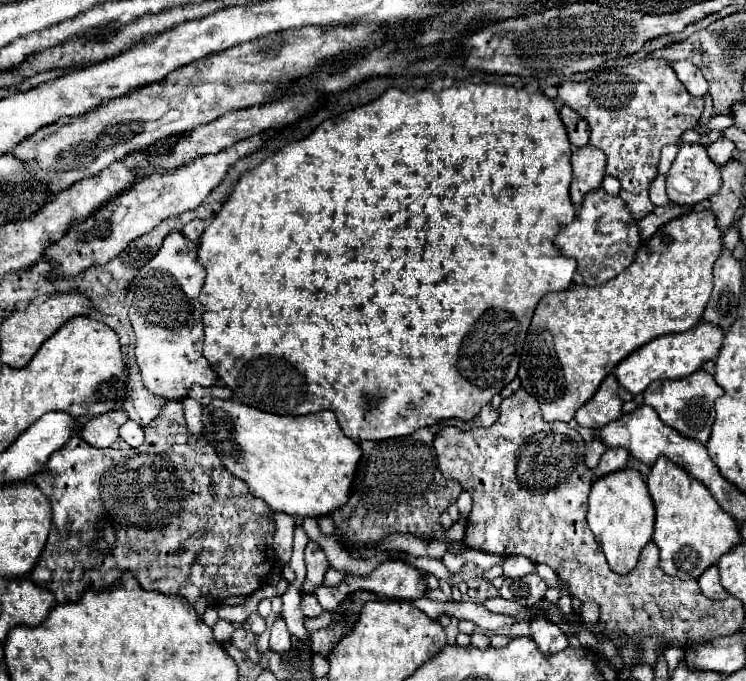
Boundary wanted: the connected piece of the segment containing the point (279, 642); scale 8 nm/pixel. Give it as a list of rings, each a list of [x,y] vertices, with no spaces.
[[[278,615],[271,627],[269,648],[272,652],[282,652],[290,648],[290,632],[282,620],[282,615]]]

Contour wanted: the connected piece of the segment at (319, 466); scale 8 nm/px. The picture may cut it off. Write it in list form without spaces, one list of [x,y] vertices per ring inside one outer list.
[[[214,400],[204,406],[204,432],[214,446],[224,468],[248,484],[252,496],[264,500],[274,512],[284,512],[296,518],[320,518],[334,514],[350,498],[356,466],[362,458],[358,442],[344,436],[332,410],[322,410],[306,416],[274,416],[234,400]]]

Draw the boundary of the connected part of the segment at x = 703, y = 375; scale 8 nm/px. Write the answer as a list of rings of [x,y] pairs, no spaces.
[[[698,370],[686,378],[652,382],[644,390],[644,404],[652,406],[658,412],[658,416],[662,418],[662,422],[676,428],[682,436],[694,438],[694,440],[706,444],[710,438],[710,428],[714,424],[714,416],[716,416],[714,414],[714,400],[720,398],[722,394],[724,394],[724,390],[716,384],[714,376],[704,370]]]

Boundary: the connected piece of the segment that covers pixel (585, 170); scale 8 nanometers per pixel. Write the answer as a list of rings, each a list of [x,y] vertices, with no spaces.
[[[588,144],[584,148],[576,148],[570,160],[574,170],[570,198],[576,212],[580,212],[580,202],[584,200],[584,194],[602,184],[602,178],[606,174],[606,156],[602,150]]]

